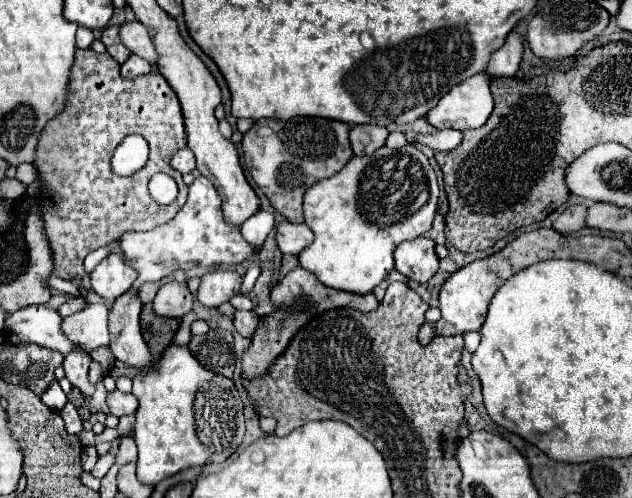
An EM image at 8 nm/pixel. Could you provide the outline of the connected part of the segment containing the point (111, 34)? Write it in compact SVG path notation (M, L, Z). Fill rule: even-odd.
M106 27L104 31L102 31L102 37L100 37L100 41L104 43L104 47L106 47L106 51L122 65L126 59L128 59L128 55L130 55L130 51L120 43L120 37L118 37L118 27Z

